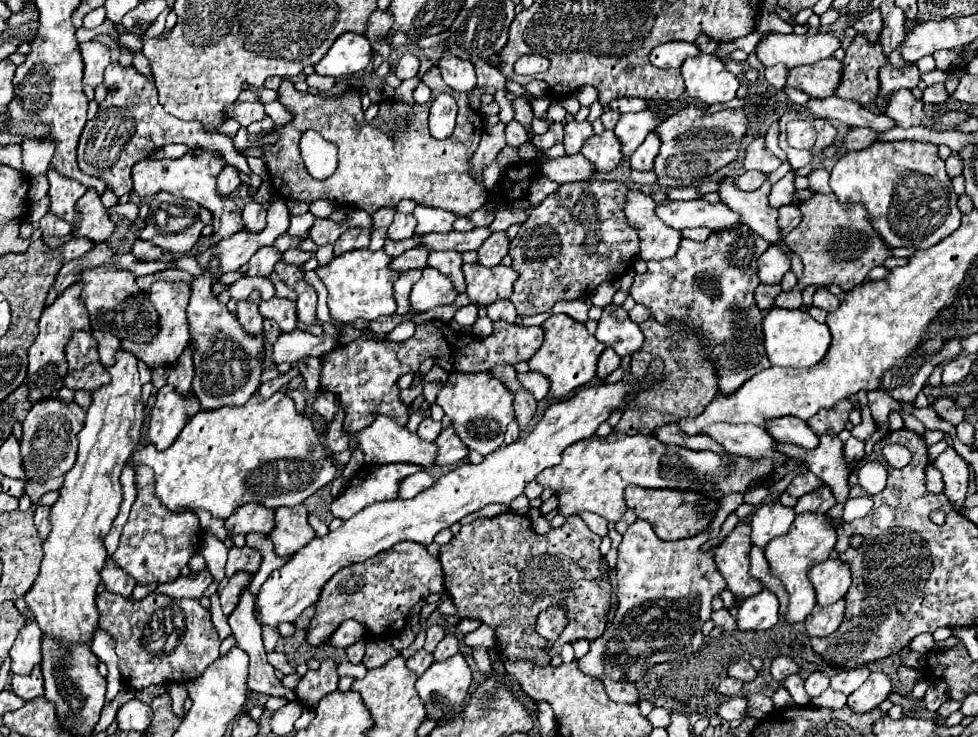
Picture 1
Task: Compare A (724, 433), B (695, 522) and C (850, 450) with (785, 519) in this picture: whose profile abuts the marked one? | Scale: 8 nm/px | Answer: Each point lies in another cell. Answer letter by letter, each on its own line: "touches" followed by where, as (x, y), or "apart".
A: apart
B: apart
C: apart

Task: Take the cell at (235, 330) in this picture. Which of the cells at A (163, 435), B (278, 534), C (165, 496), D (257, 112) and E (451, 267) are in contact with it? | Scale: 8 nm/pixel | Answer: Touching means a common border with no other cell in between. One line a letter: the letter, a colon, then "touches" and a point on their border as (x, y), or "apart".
A: touches (197, 399)
B: apart
C: touches (230, 405)
D: apart
E: apart

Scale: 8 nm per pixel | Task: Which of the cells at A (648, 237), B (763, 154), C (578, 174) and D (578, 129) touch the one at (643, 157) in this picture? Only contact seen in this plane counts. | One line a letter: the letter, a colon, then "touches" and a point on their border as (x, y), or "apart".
A: apart
B: apart
C: apart
D: apart

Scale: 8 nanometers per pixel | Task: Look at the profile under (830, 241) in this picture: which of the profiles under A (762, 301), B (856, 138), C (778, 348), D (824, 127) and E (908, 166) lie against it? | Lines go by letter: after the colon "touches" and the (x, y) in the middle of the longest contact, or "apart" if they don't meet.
A: touches (775, 298)
B: apart
C: touches (786, 308)
D: apart
E: touches (865, 216)

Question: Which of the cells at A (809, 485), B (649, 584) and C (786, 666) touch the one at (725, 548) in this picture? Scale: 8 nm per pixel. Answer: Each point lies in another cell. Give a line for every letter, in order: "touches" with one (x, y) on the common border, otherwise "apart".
A: apart
B: touches (717, 568)
C: apart

